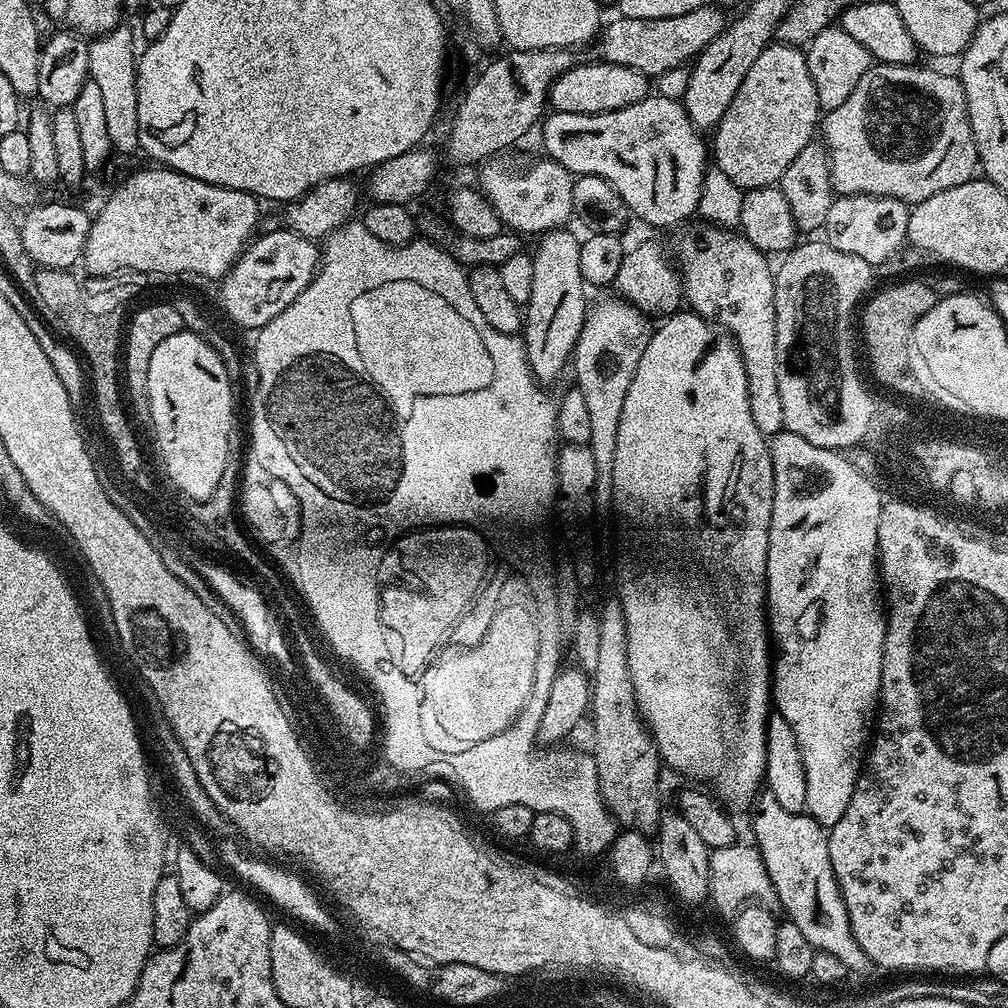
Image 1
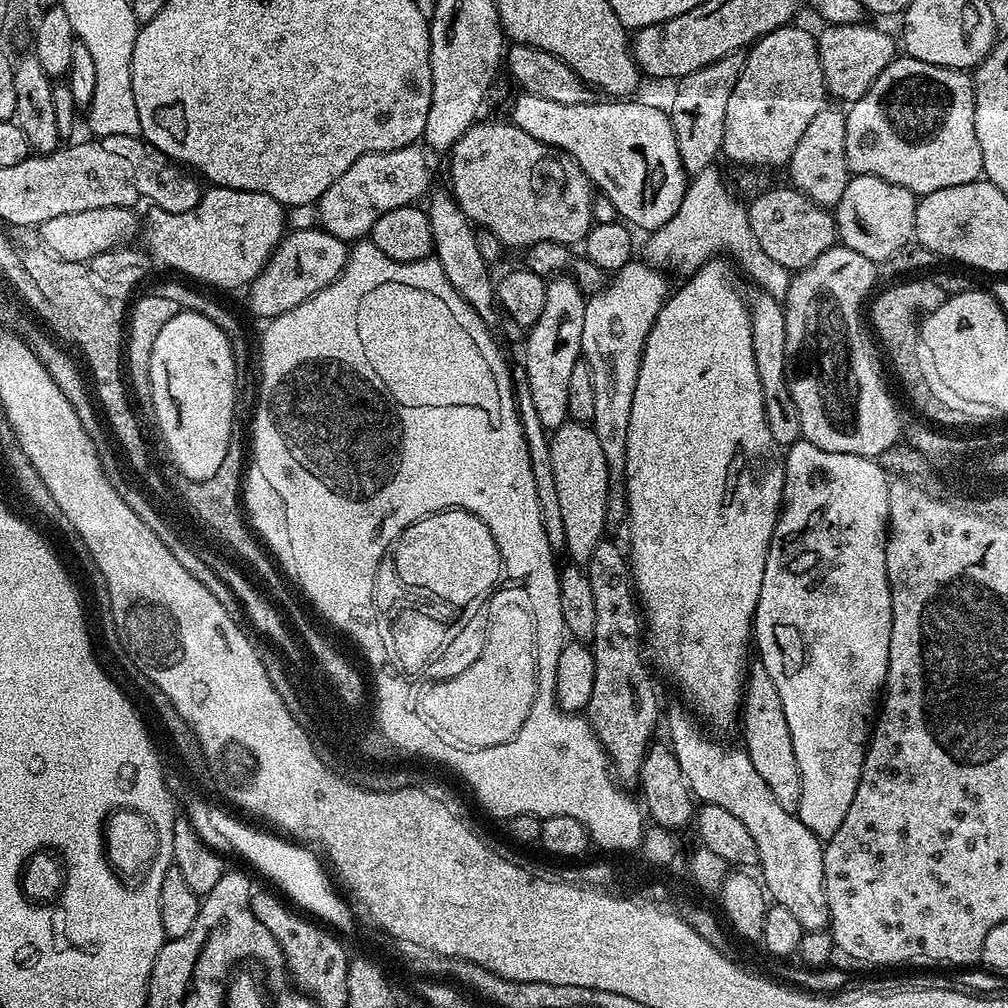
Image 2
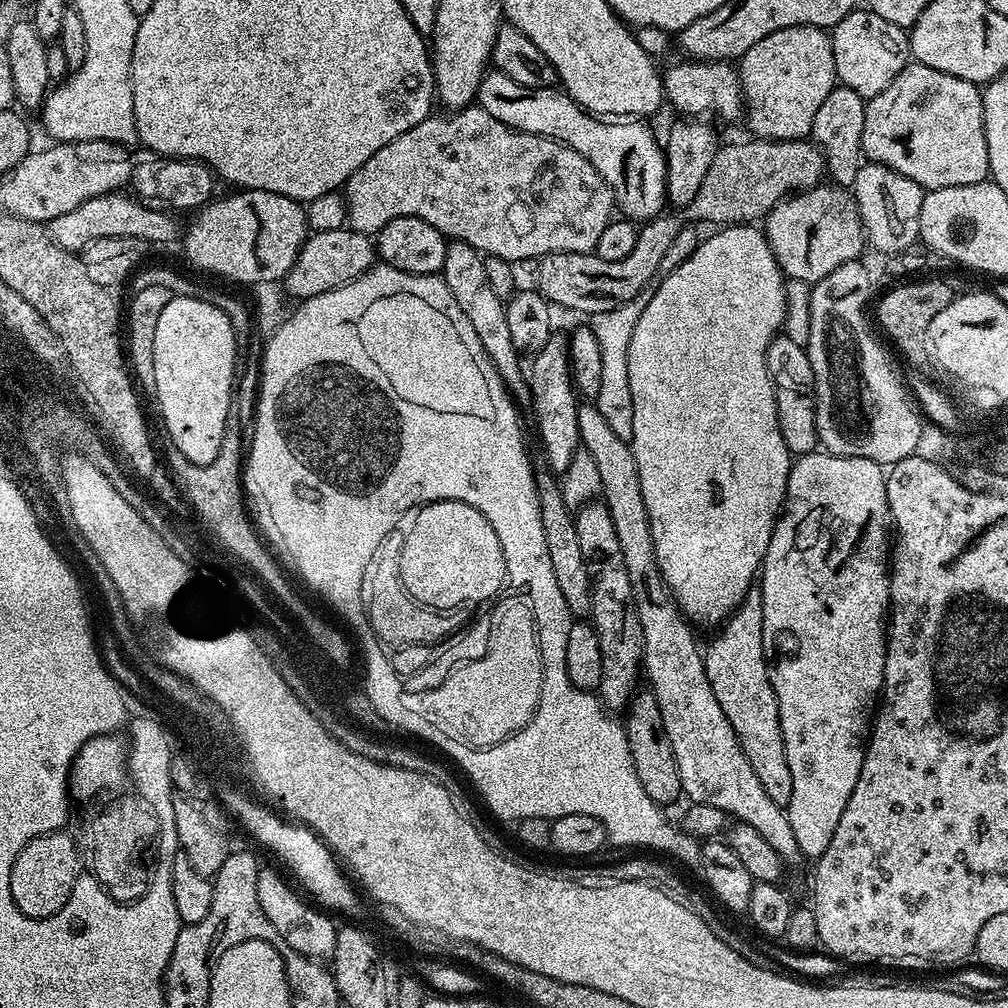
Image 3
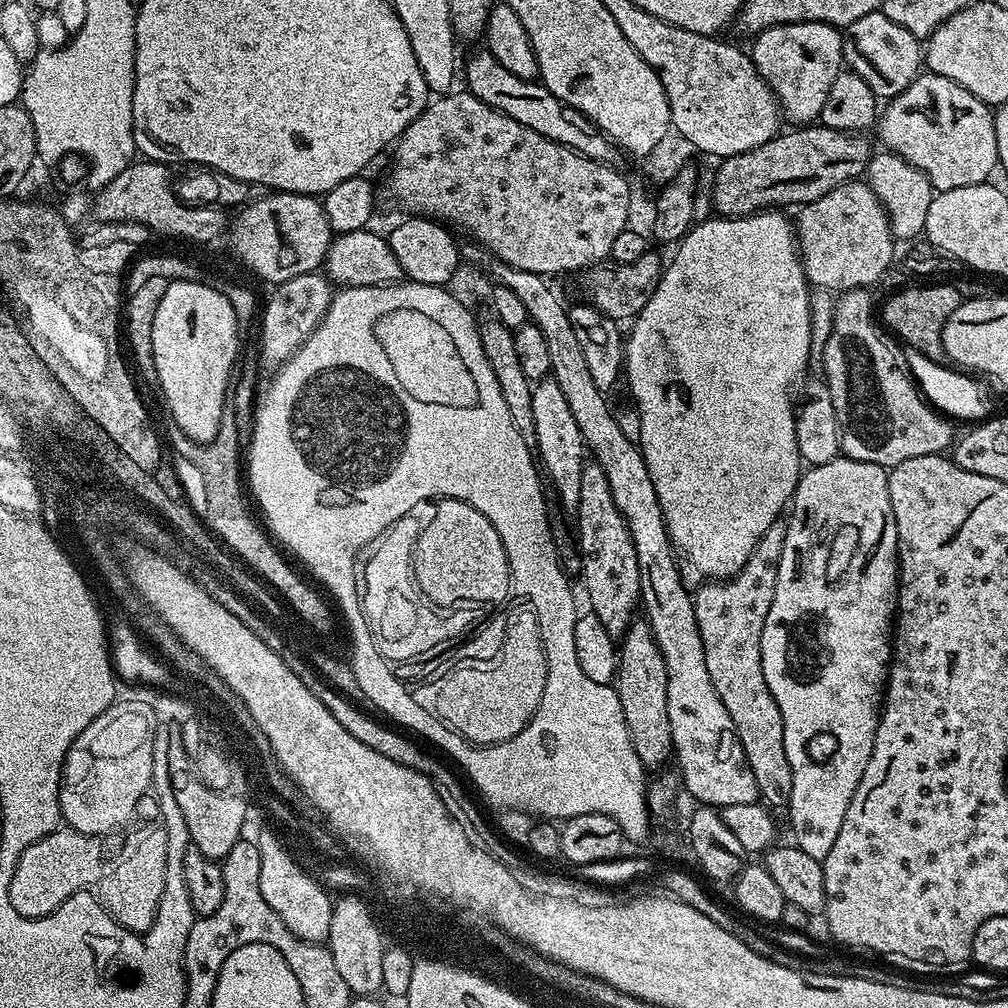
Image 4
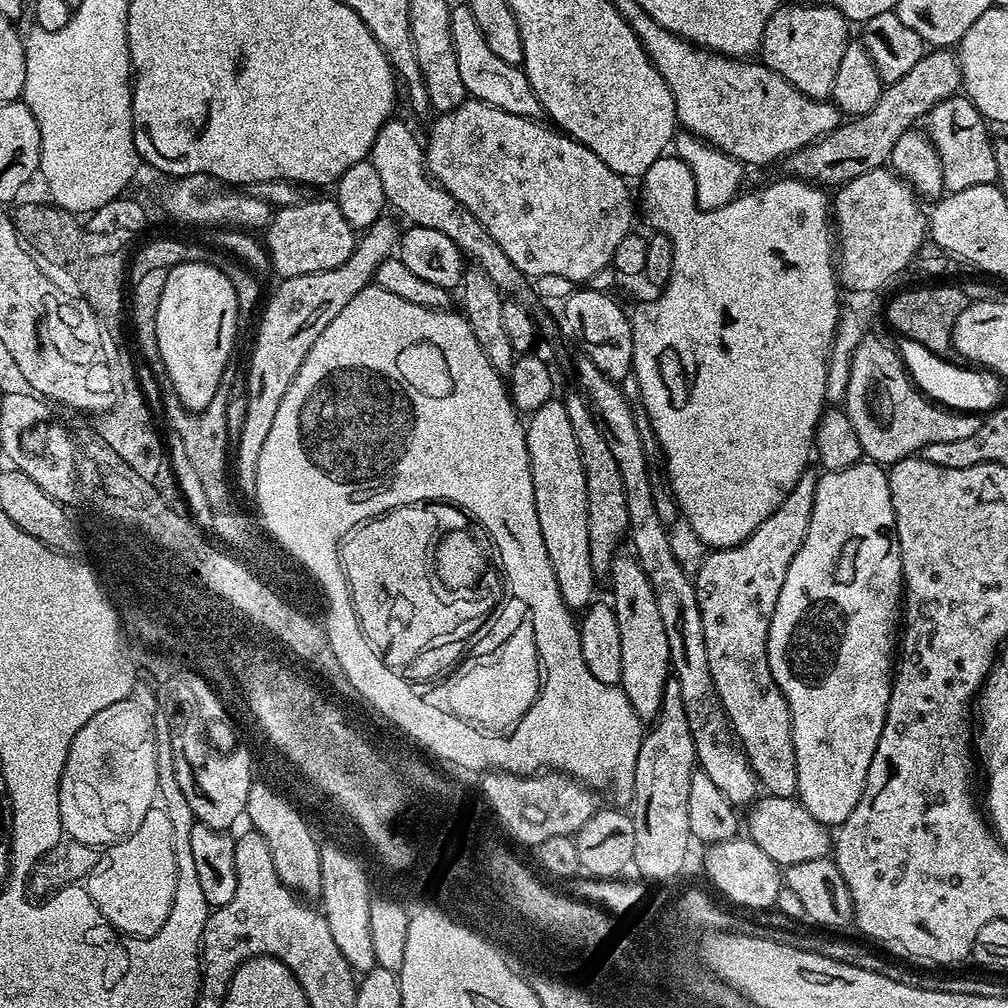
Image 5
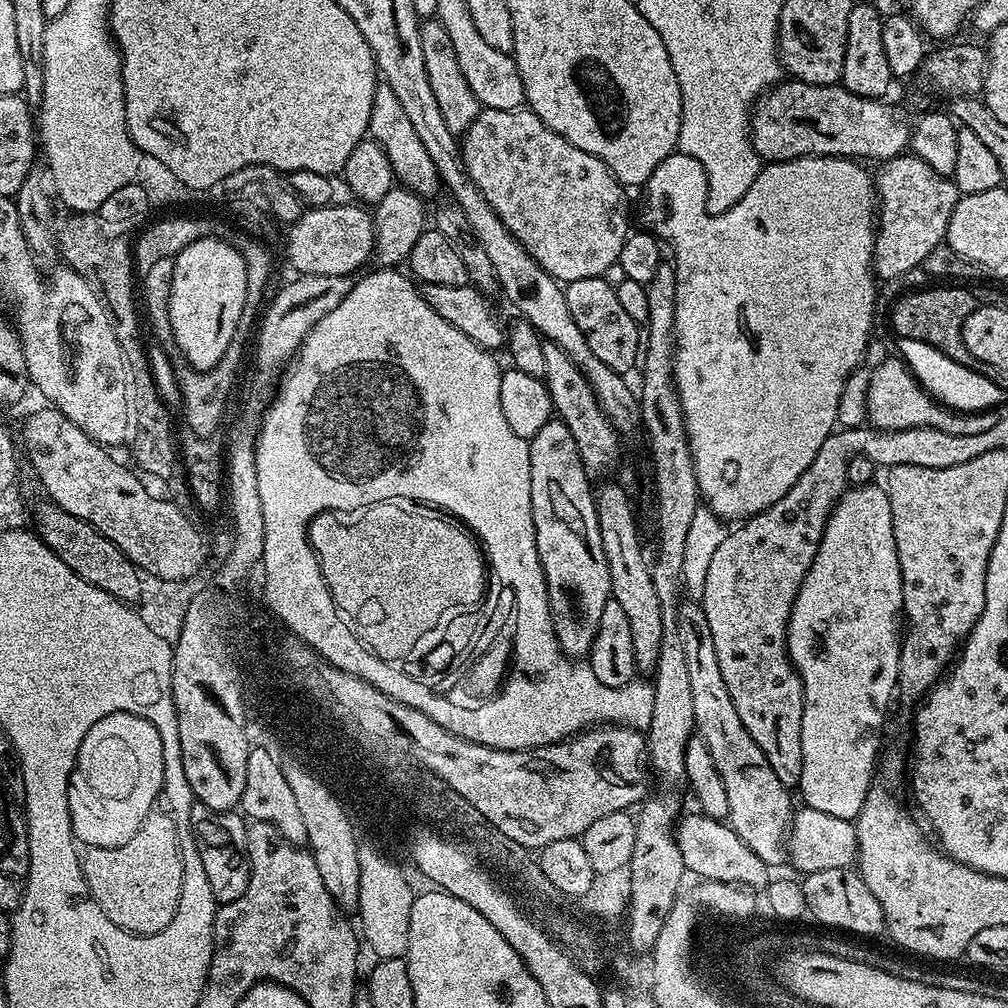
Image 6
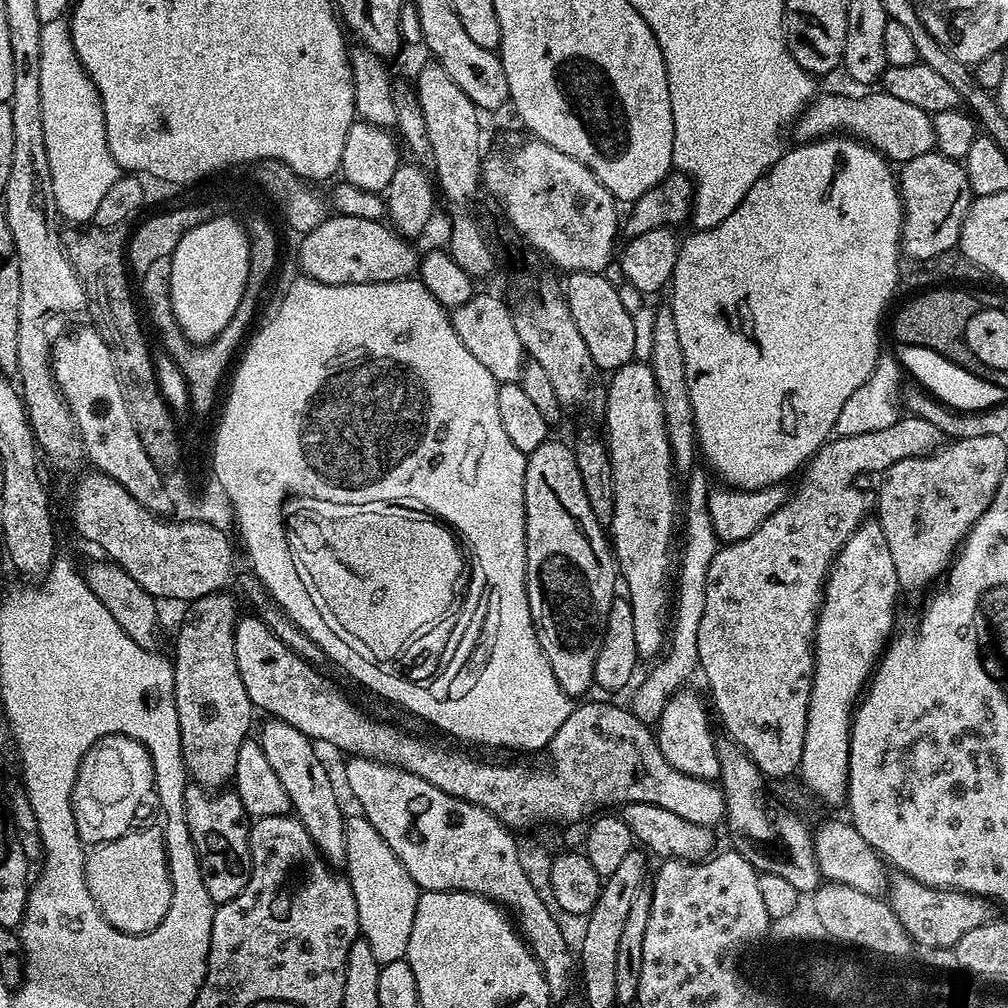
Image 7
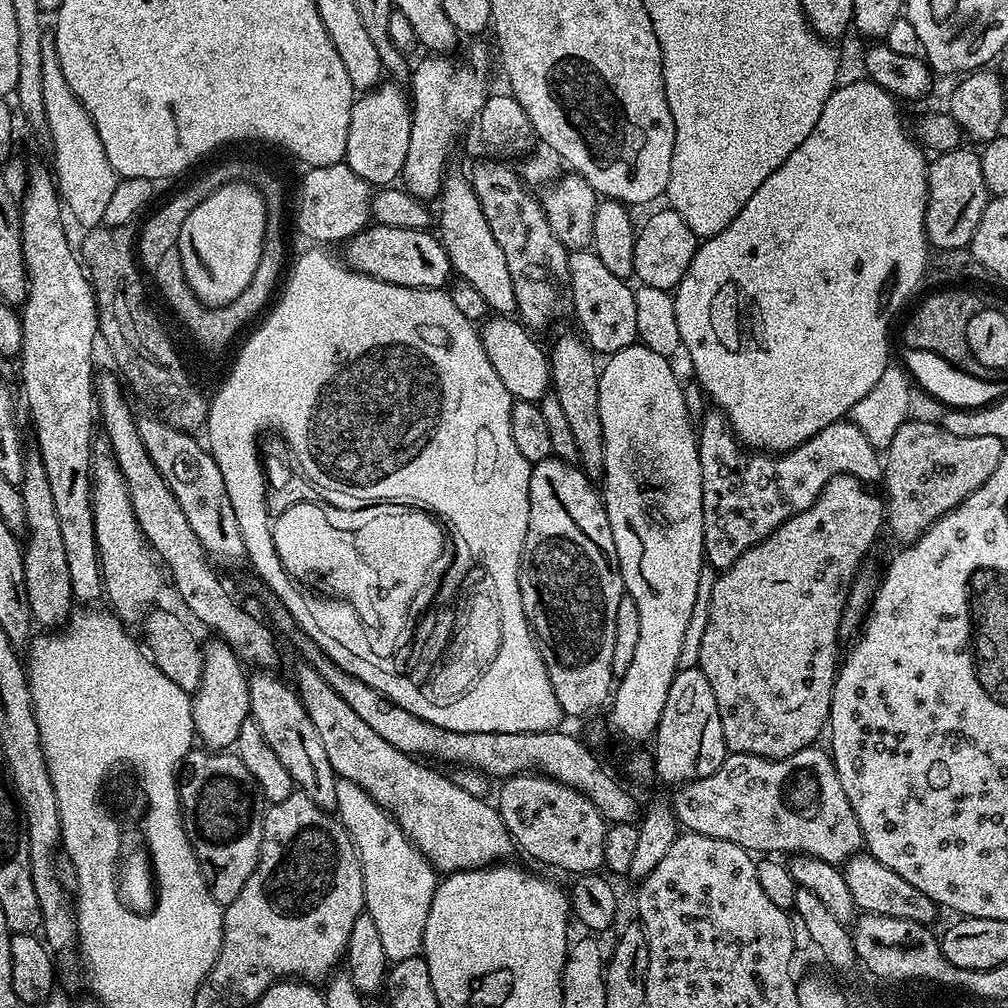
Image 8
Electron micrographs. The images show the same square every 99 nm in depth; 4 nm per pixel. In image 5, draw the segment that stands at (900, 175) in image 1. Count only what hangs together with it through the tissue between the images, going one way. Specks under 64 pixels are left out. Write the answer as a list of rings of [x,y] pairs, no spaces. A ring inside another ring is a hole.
[[[957,94],[938,101],[928,111],[927,124],[926,135],[936,148],[942,164],[944,186],[948,192],[966,190],[970,186],[997,183],[994,140],[992,136],[988,137],[989,125],[967,96]]]

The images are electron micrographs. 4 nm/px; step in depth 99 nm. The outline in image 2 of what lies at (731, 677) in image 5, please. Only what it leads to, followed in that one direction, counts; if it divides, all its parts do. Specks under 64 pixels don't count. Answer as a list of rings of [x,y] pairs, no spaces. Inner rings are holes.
[[[758,662],[753,663],[746,672],[738,728],[744,731],[742,744],[750,762],[754,762],[754,770],[758,770],[758,775],[765,780],[766,786],[770,786],[770,794],[774,794],[778,806],[782,806],[782,810],[787,812],[796,813],[802,794],[802,778],[798,770],[798,758],[794,758],[790,726],[786,726],[786,710],[782,710],[782,698],[778,698],[778,690],[770,674],[766,674],[766,670]]]

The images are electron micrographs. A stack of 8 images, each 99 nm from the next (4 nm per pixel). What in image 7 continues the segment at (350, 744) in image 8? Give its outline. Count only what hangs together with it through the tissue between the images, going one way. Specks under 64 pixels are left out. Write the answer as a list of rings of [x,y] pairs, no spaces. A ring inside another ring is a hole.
[[[355,755],[351,757],[351,760],[346,766],[346,782],[353,794],[353,796],[358,800],[361,808],[361,813],[367,818],[372,826],[380,834],[387,845],[390,846],[395,852],[395,856],[406,866],[407,872],[412,878],[414,878],[417,887],[421,891],[428,892],[470,892],[478,893],[479,896],[484,896],[488,900],[495,900],[497,904],[503,906],[505,909],[510,910],[511,915],[514,917],[515,923],[518,925],[519,931],[522,933],[528,946],[532,949],[533,954],[536,955],[536,961],[540,964],[540,969],[544,971],[544,977],[548,983],[548,992],[552,996],[553,1001],[560,1002],[560,999],[567,994],[572,988],[572,971],[575,973],[578,968],[578,960],[572,952],[568,949],[568,940],[564,937],[564,932],[560,929],[560,924],[558,921],[552,917],[553,909],[550,907],[549,901],[545,897],[539,896],[534,887],[531,885],[524,869],[521,867],[519,854],[519,843],[515,840],[515,836],[511,829],[505,827],[503,823],[496,816],[490,814],[486,811],[484,807],[480,807],[477,804],[466,802],[464,799],[455,798],[454,795],[446,794],[444,790],[440,790],[438,787],[433,786],[425,780],[424,778],[419,778],[416,774],[410,774],[409,771],[402,767],[398,767],[394,764],[384,763],[381,760],[375,760],[372,757]]]

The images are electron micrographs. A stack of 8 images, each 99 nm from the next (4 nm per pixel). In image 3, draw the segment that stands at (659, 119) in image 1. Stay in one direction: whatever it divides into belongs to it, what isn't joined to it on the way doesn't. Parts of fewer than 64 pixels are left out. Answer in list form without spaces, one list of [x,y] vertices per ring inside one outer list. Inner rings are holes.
[[[492,70],[480,84],[478,107],[498,118],[517,132],[529,132],[545,136],[570,146],[610,186],[615,203],[625,217],[636,222],[647,222],[661,215],[666,208],[666,166],[661,141],[647,128],[647,123],[636,118],[613,122],[608,118],[597,118],[574,103],[567,92],[559,87],[531,88],[518,86],[514,78]]]

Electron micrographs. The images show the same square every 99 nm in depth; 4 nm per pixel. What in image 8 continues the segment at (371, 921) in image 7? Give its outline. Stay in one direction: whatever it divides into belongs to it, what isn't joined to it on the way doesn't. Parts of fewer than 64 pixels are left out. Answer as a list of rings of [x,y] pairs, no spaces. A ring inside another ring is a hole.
[[[337,779],[335,815],[350,834],[364,875],[364,911],[374,918],[389,962],[421,955],[426,914],[436,893],[438,872],[411,843],[388,812],[353,781]]]

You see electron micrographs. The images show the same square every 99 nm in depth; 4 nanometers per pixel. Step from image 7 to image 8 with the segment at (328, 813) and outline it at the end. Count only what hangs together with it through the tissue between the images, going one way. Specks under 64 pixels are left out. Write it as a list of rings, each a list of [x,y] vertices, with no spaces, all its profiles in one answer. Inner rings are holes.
[[[260,670],[248,682],[248,710],[250,719],[262,730],[262,738],[270,742],[274,754],[278,754],[282,766],[290,770],[293,785],[299,791],[312,797],[319,808],[332,810],[336,807],[337,774],[326,758],[326,750],[322,747],[322,738],[318,738],[318,730],[314,730],[314,722],[310,714],[302,706],[295,687],[283,684],[271,671]]]

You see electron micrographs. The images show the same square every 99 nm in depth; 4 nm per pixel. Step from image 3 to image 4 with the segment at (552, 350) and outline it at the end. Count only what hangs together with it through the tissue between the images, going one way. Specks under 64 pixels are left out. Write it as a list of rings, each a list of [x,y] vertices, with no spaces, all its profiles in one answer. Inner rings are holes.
[[[551,378],[535,381],[532,396],[538,460],[542,465],[543,475],[547,483],[548,480],[552,483],[561,506],[575,510],[578,506],[578,486],[582,486],[582,470],[586,463],[582,430],[578,430],[578,422],[574,422],[574,413],[570,406],[566,406],[566,398],[562,395],[562,390],[558,390],[558,382]]]

